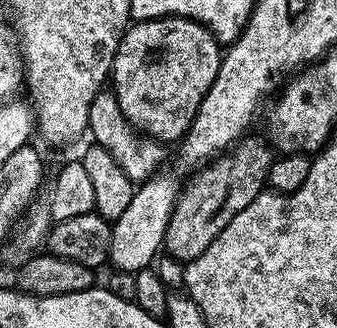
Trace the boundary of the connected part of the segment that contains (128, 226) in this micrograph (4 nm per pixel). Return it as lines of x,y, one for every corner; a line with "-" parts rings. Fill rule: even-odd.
160,171
155,176
148,177
146,181
142,182
135,190
133,203
129,203
129,207
125,207
125,211
121,211
121,215
114,218
111,226
111,256
109,261
115,269
136,274
148,268
160,256
165,239
165,227
169,223
169,215
173,211
181,188
181,180
179,181
178,175
167,172

